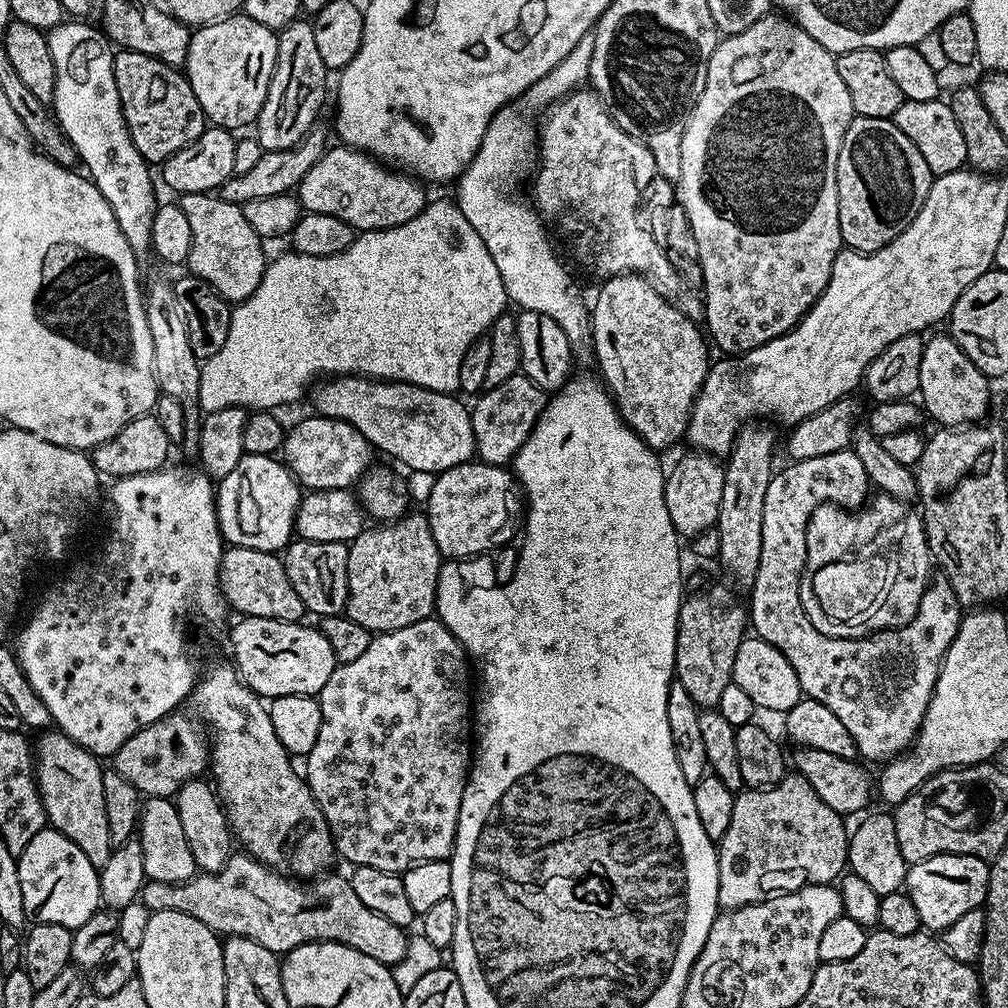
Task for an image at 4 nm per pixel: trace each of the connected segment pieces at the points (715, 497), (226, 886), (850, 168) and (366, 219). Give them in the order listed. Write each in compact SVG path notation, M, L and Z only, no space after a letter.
M695 450L689 453L670 468L664 482L666 510L670 510L670 522L681 538L693 538L708 528L715 528L724 480L725 465L717 457Z
M236 850L217 872L200 872L181 884L148 880L139 903L145 904L149 913L178 910L190 914L221 937L245 936L277 954L290 953L303 944L338 942L389 966L402 963L409 933L369 910L354 894L351 879L332 875L301 882Z
M853 115L840 143L836 167L841 241L857 252L877 252L898 238L922 210L933 179L926 158L898 130L895 119Z
M339 147L333 152L325 151L316 165L301 178L298 199L307 211L342 218L342 222L361 233L402 226L402 222L410 222L410 218L423 210L426 197L420 189L419 179L400 170L389 170L363 151Z

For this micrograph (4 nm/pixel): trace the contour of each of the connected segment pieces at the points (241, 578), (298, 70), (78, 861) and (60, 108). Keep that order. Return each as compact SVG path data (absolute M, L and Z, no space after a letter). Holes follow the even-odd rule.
M229 547L226 556L227 559L220 565L220 586L225 601L231 607L233 604L238 610L237 613L296 622L305 619L306 609L302 598L298 598L298 594L294 592L294 586L290 584L290 578L286 576L286 570L273 553L259 552L249 548ZM240 560L252 561L244 568L244 564Z
M292 21L277 33L275 68L254 125L261 151L290 149L309 135L326 98L328 69L322 62L309 21Z
M46 826L17 859L18 877L22 884L23 905L29 921L41 924L54 922L75 930L101 907L100 874L98 869L56 828Z
M61 22L47 33L47 37L56 71L56 85L50 101L51 107L56 107L55 123L71 144L79 163L84 163L83 171L114 210L118 228L136 255L137 265L144 266L154 256L152 227L158 199L152 185L153 169L134 146L120 109L112 44L88 24Z

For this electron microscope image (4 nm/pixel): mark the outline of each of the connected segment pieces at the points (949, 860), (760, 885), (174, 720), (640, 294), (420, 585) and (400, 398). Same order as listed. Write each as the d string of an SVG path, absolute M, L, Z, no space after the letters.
M947 852L934 858L926 858L922 862L911 865L907 876L904 878L904 888L907 891L910 902L914 902L914 910L918 910L918 918L921 925L928 930L943 930L958 922L966 910L974 910L983 905L986 898L986 886L988 885L989 861L979 860L977 856L955 856Z
M785 774L778 783L773 784L771 788L748 788L741 791L736 796L734 810L730 814L730 826L726 834L718 841L718 902L720 908L731 910L741 908L747 904L756 904L765 899L766 894L779 894L782 892L793 892L799 888L804 888L807 884L832 884L839 881L842 873L848 868L848 837L850 835L849 825L844 825L845 817L839 812L830 810L818 794L814 794L814 786L806 782L806 778L799 774Z
M177 710L138 730L133 736L126 738L126 742L122 742L115 754L114 771L122 774L122 778L126 778L126 782L130 782L130 786L134 786L141 797L175 797L187 780L197 779L201 775L200 771L209 767L209 741L201 725L191 715L183 716L182 713L183 711Z
M625 272L611 276L599 285L601 288L596 296L596 305L593 303L590 308L592 351L595 363L600 363L599 375L616 401L620 417L651 448L663 450L685 439L688 419L708 373L710 359L709 345L701 325L699 328L682 309L675 308L651 282L647 275Z
M409 511L399 520L365 527L356 540L348 544L348 606L346 614L358 626L366 626L373 634L402 630L402 626L414 626L414 622L429 619L436 611L436 591L442 557L434 542L434 534L428 529L428 517L423 511Z
M333 376L317 383L315 388L311 393L312 404L319 415L350 422L368 439L377 453L385 452L393 456L397 465L405 464L412 472L439 474L459 464L469 463L476 456L476 439L472 433L469 405L455 400L455 395L435 392L401 380L377 380L367 376Z

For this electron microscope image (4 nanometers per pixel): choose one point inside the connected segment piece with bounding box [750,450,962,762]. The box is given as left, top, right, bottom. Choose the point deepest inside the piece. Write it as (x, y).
(880, 685)

